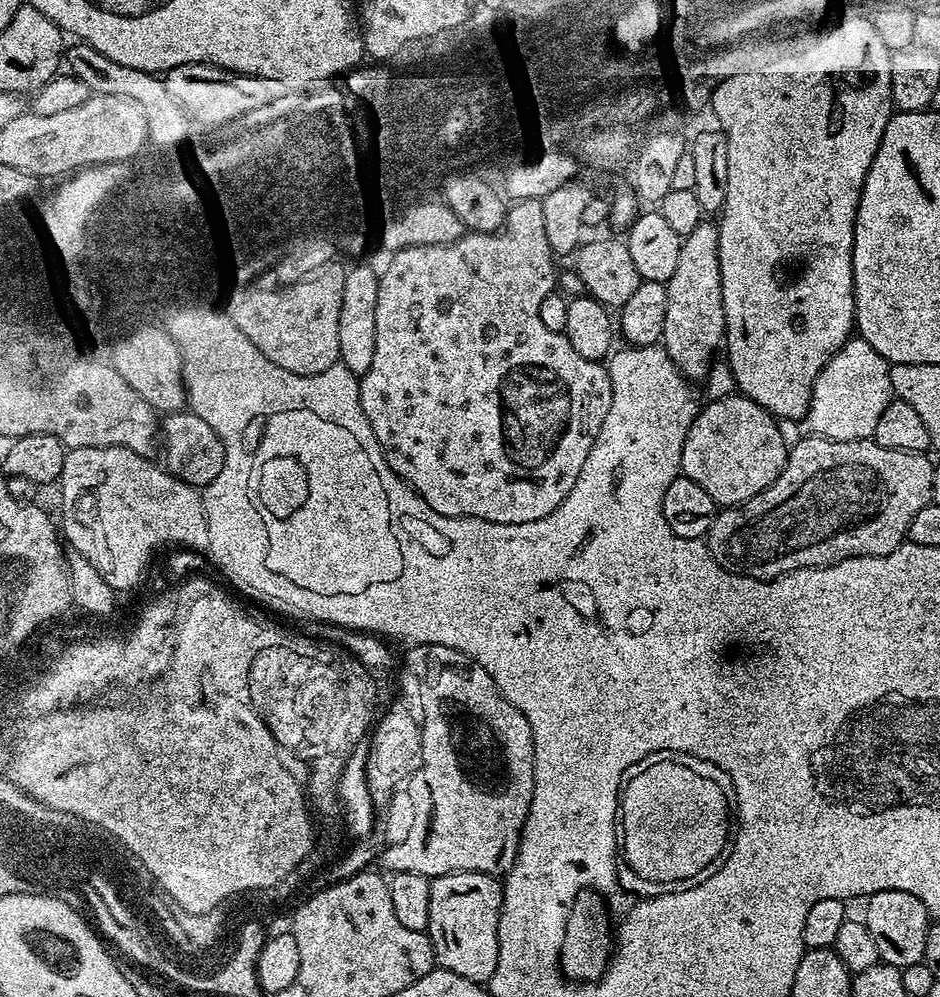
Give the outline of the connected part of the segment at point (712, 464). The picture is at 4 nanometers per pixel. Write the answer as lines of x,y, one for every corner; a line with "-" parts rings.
733,394
712,398
705,408
703,405
697,411
686,434
680,471
686,478
698,482
717,506
746,502
766,490
788,460
789,445
784,444
779,426
777,417
748,396

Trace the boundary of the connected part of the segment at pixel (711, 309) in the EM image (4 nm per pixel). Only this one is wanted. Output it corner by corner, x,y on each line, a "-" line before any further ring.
701,220
689,236
681,239
678,262
666,285
666,326
662,343
677,370
692,382
697,382
696,380
702,379
703,376
705,379
711,373
713,363
717,359
716,351
719,348
721,351
726,340
726,314
722,310
722,278
718,266
718,227
713,221
711,224
710,220

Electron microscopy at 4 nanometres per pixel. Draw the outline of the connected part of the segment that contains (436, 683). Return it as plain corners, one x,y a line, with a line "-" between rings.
418,644
407,649
412,655
412,664
416,664
416,672
428,680
428,732
424,732
424,776
428,776
428,788
432,788
432,804
436,804
436,812
432,812
432,820
424,820
424,828
382,828
382,836
388,845
383,849
382,861
391,870
411,870
426,877
445,876
453,872
484,872
487,876
503,877
514,866
516,855
520,849
520,835
530,811
530,802
534,794
534,742
532,731
526,718
514,705
500,695
498,686
490,674
482,666
478,666
458,650
450,650
437,644

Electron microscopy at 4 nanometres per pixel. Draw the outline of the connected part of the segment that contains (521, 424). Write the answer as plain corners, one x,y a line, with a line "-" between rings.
539,199
521,200
513,203
509,207
508,215
503,217
502,227
498,232
468,232
461,236
459,240
454,241
453,244
402,248
398,252
391,253
390,259
392,261
380,272
378,310
374,314
374,330
376,331
374,362
370,362
370,371
365,376
359,377
362,410
374,430
374,438
378,438
378,442
382,446
390,470
394,470
394,474
398,474
431,508
438,510
438,514
443,516
469,516
470,518
482,518
486,522
498,522
499,524
521,524
522,522
534,522
538,518
546,518
546,514
558,510
558,506
562,506
566,494
570,494
570,490
574,490
574,482
578,482
578,474
582,474
582,466
586,463
586,454
590,454
590,450
602,430
602,422
606,422
606,410
610,410
612,387
610,386
607,367
601,361
582,358
582,354
578,354
578,350
574,350
574,346
570,346
570,342
564,337
564,333
546,330
542,318
538,315
538,310
542,306
542,298
549,296
558,284
557,257
552,251
550,242
546,242
546,218
542,218
541,201

